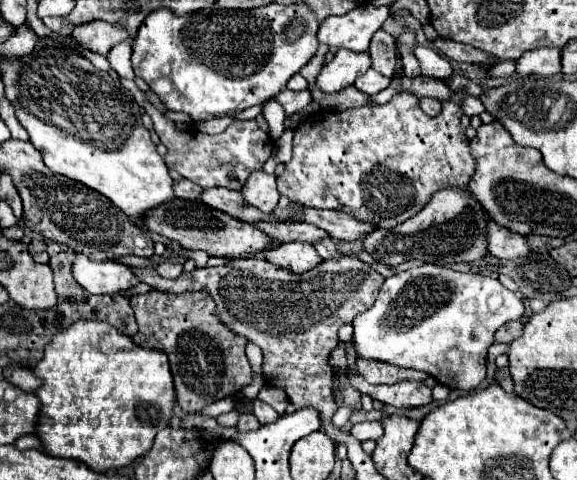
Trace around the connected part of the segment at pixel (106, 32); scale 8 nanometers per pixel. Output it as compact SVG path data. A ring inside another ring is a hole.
M91 21L87 25L75 27L73 37L77 41L81 41L87 49L107 55L113 45L125 41L129 35L127 35L125 27L119 27L113 23L103 23L103 21Z

